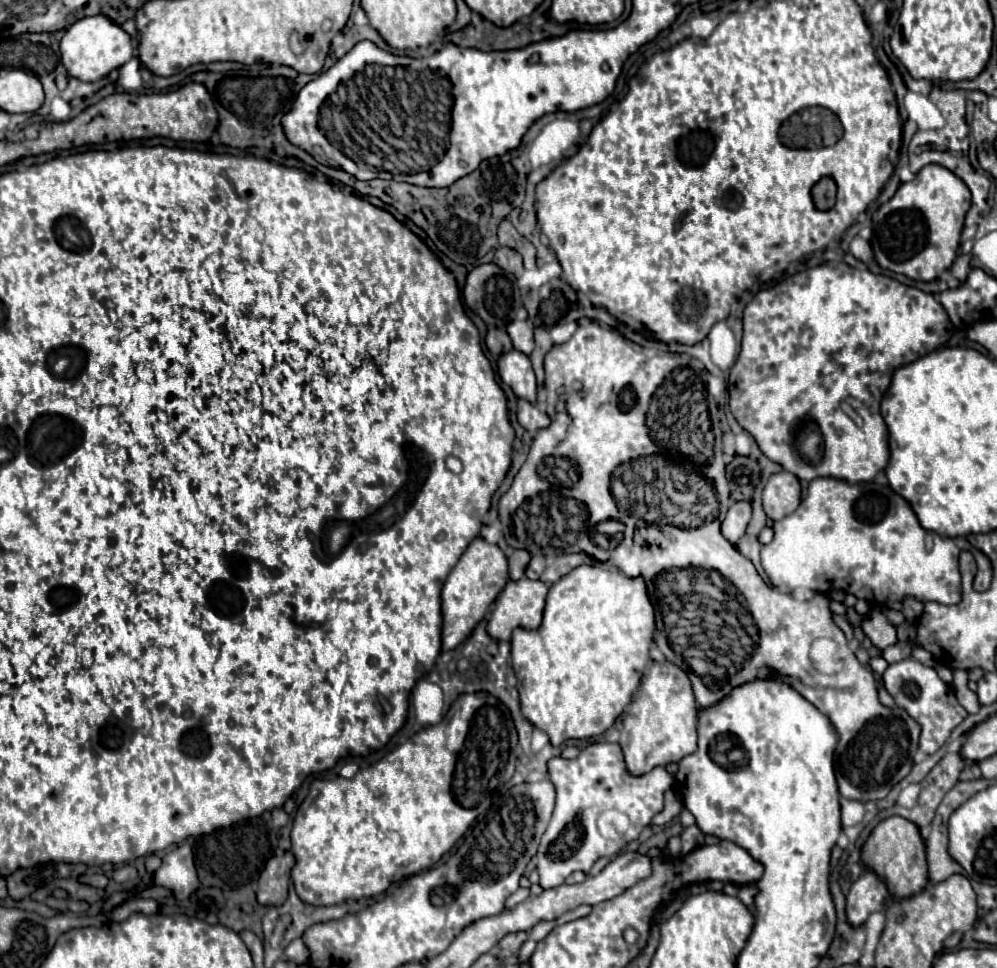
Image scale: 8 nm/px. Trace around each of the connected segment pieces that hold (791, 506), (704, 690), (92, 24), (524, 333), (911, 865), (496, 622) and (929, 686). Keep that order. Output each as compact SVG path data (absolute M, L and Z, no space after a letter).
M789 471L771 475L763 489L763 509L767 517L779 521L785 515L793 513L799 507L799 503L801 503L799 479Z
M687 675L687 677L693 683L693 691L695 691L695 699L697 699L699 709L713 707L717 703L717 691L713 691L711 687L705 687L705 683L701 683L701 677L697 677L697 675Z
M93 15L75 21L61 39L61 61L71 77L79 81L99 81L113 69L119 69L133 57L133 39L121 25L113 23L107 15Z
M513 321L507 325L507 333L513 341L513 347L525 355L531 355L535 343L533 343L533 327L527 321Z
M899 815L883 819L869 835L863 847L863 861L869 869L875 869L879 877L887 881L887 887L897 897L911 897L929 885L927 863L925 863L925 841L919 827Z
M519 579L509 581L495 601L487 633L493 639L509 641L515 627L537 629L541 625L545 597L549 587L543 581Z
M911 657L889 665L883 675L883 683L887 691L893 695L897 707L905 709L923 727L919 743L919 749L923 753L935 753L949 739L951 731L967 717L967 711L955 699L953 687L943 683L933 667L913 661Z

